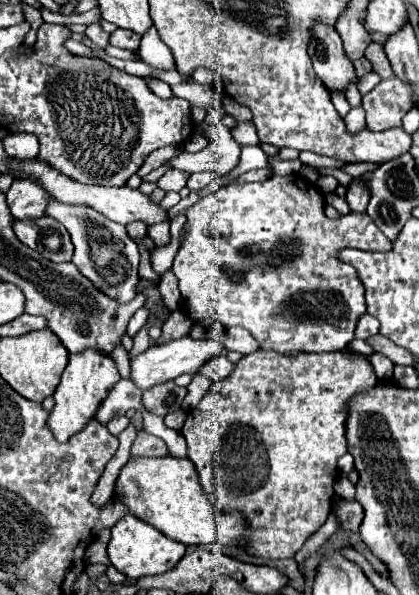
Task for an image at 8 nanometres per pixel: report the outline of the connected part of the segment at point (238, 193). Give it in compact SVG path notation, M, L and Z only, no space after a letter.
M300 174L272 176L264 182L236 184L202 198L186 212L188 232L182 242L172 272L180 282L180 294L190 318L202 328L222 322L226 328L246 328L262 346L280 354L294 352L334 352L354 340L358 318L366 312L364 286L354 266L338 258L342 248L366 252L388 252L392 242L378 230L368 214L346 214L330 220L324 214L324 196Z

